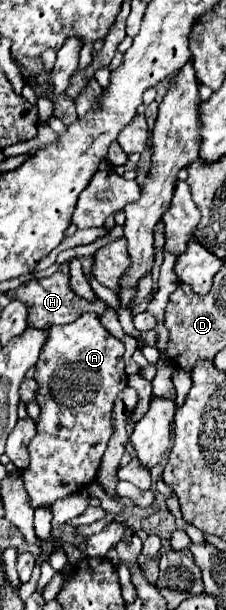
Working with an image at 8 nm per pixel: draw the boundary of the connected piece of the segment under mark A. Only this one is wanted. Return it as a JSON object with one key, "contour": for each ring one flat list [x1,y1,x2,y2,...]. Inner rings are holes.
{"contour":[[86,312,78,320,66,326,52,326,48,332,48,340,40,352,40,360,36,364,36,378,40,384,38,404,40,404,40,420,36,424,38,434,28,444,30,450,30,466,22,474,24,488,30,498,30,506,36,510,38,506,50,506,54,500,66,498,96,480,102,454,112,436,112,406,118,396,128,386,128,376,124,372,124,344,112,336,100,322,98,316]]}

